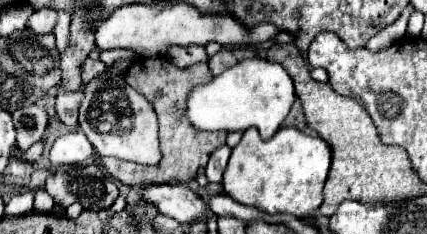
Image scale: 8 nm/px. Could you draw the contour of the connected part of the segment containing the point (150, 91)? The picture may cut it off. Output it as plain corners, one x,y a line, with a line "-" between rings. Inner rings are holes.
166,57
134,61
134,65
126,71
126,83
154,105
154,109
158,113
158,121
160,121
160,149
162,149
164,157
154,167
142,167
142,165
132,165
130,161
98,157
100,163
106,167
106,171
126,185
150,185
150,183
170,183
176,179
178,181
194,179
196,171
200,167
206,167
212,151
226,143
224,131
214,131
214,133
198,131
196,127
192,127
192,123
188,123
188,119
184,115
186,113
186,95
192,91
194,85
208,83
210,79
212,79
212,73
208,69
208,63
196,63
192,67
180,69
174,63
170,63

